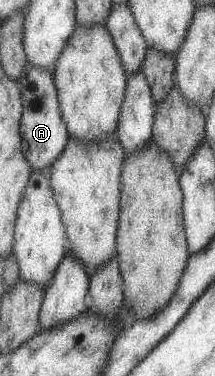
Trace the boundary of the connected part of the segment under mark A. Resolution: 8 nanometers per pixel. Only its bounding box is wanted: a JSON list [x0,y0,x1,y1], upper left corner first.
[16,62,69,172]

